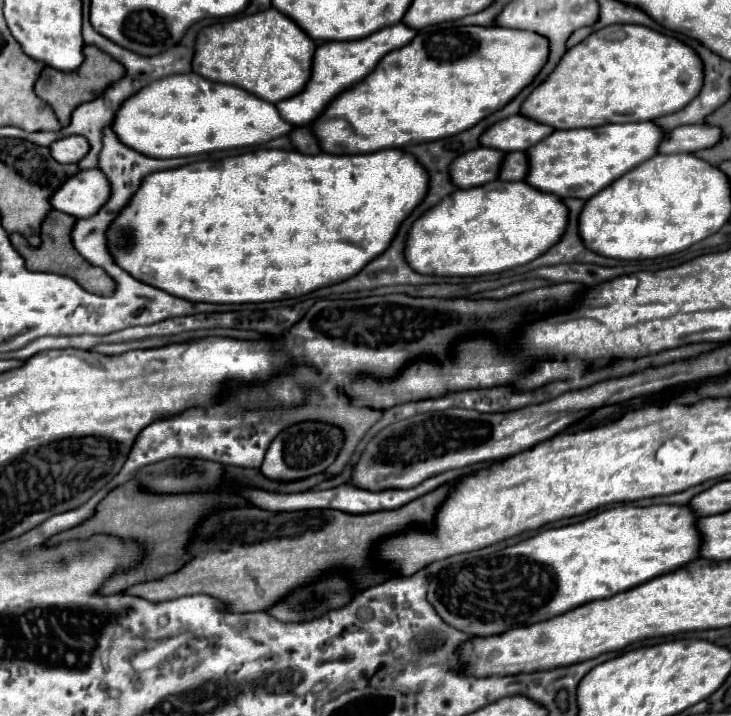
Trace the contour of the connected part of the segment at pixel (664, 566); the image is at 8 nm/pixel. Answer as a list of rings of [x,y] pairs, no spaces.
[[[620,505],[586,521],[546,529],[486,557],[468,559],[436,573],[428,601],[444,623],[468,635],[500,635],[584,603],[628,591],[698,557],[700,535],[688,505]]]

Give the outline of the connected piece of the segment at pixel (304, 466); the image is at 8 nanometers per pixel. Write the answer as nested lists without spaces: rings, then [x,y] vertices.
[[[322,421],[296,423],[280,431],[280,435],[276,435],[276,439],[266,451],[266,459],[260,471],[268,479],[280,479],[280,481],[304,479],[326,471],[342,451],[342,445],[344,445],[344,431],[332,423],[322,423]]]

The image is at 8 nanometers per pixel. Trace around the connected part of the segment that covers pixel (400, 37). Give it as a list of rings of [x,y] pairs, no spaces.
[[[396,23],[392,27],[384,27],[376,33],[372,33],[370,37],[358,39],[358,41],[342,41],[342,43],[322,43],[316,49],[314,55],[314,65],[312,65],[312,77],[308,81],[308,85],[304,87],[304,91],[300,95],[294,95],[290,99],[284,99],[276,105],[276,109],[280,111],[280,117],[296,127],[302,125],[310,125],[312,121],[316,121],[324,109],[346,89],[354,87],[356,83],[360,83],[360,79],[364,79],[364,75],[372,73],[372,67],[376,67],[376,63],[388,55],[388,51],[394,51],[396,47],[404,47],[404,43],[410,43],[416,37],[416,31],[412,31],[412,27],[404,25],[404,23]]]

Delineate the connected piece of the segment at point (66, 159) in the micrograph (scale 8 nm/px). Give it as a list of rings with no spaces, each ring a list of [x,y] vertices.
[[[72,135],[64,137],[60,141],[54,141],[50,145],[50,153],[58,163],[78,163],[86,153],[90,151],[90,145],[84,137]]]

